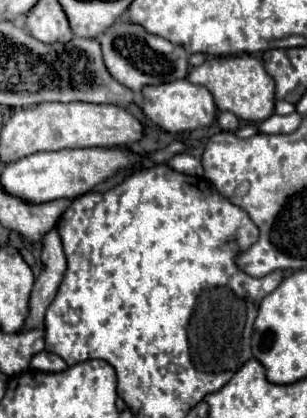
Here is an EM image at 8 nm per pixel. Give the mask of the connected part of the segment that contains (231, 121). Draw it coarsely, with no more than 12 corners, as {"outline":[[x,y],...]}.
{"outline":[[219,112],[217,123],[223,130],[239,128],[239,119],[229,112]]}

